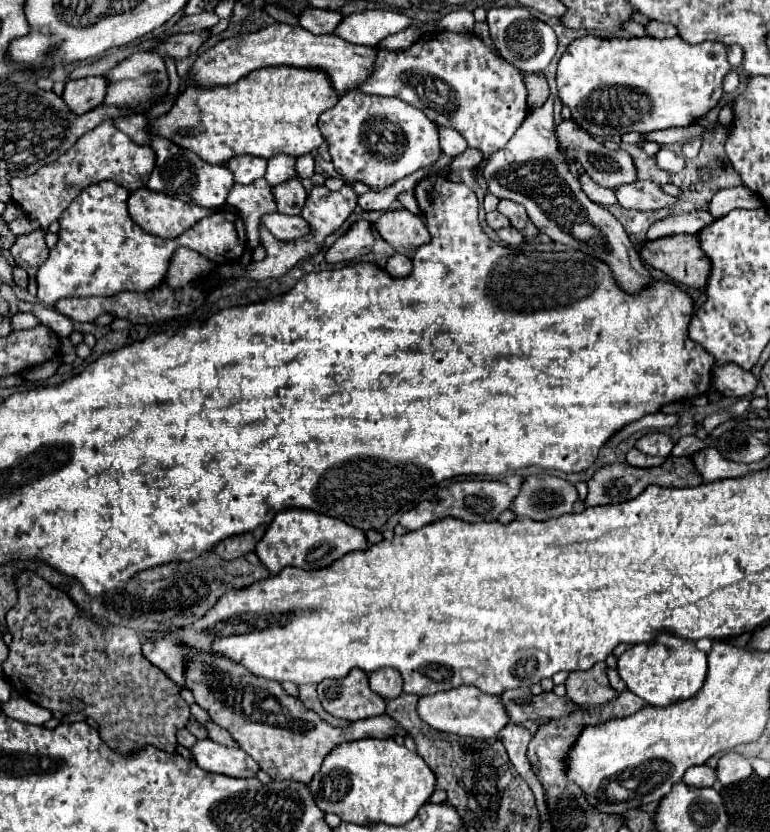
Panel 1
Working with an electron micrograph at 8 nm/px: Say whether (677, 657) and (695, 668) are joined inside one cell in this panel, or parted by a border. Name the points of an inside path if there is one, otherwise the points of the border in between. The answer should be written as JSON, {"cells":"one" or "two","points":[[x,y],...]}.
{"cells":"one","points":[[669,669]]}

